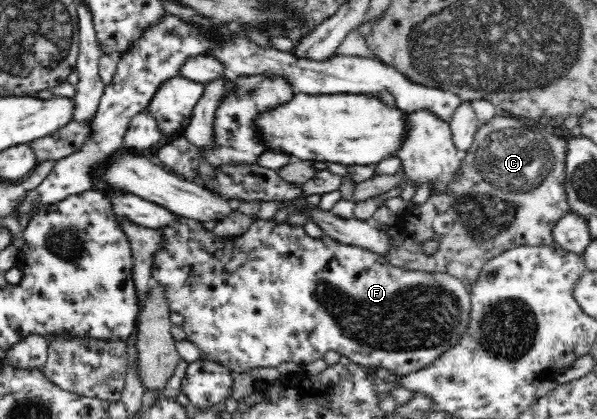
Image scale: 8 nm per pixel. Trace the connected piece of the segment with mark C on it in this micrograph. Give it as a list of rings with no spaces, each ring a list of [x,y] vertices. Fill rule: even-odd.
[[[495,115],[491,120],[483,124],[483,126],[477,129],[475,133],[474,140],[470,144],[469,150],[462,155],[462,165],[459,170],[460,176],[456,179],[456,183],[449,185],[449,192],[447,194],[431,194],[429,199],[426,202],[421,204],[414,204],[409,202],[409,206],[405,208],[405,212],[399,217],[397,226],[399,226],[398,234],[401,242],[395,244],[393,248],[399,246],[397,252],[391,252],[387,256],[387,260],[395,266],[401,266],[401,268],[411,268],[414,271],[425,271],[425,272],[440,272],[447,273],[459,280],[462,280],[464,285],[473,284],[478,278],[480,270],[483,268],[489,260],[511,250],[511,248],[517,248],[519,246],[531,246],[531,247],[553,247],[556,245],[555,239],[553,238],[553,230],[555,224],[558,224],[558,221],[567,216],[570,212],[570,204],[568,203],[567,194],[566,194],[566,154],[567,152],[567,141],[555,135],[553,128],[551,126],[534,126],[532,122],[524,122],[518,118],[513,117],[504,117]],[[437,216],[443,216],[441,220],[445,220],[445,216],[451,220],[451,226],[445,234],[439,234],[435,232],[433,228],[433,222],[437,220]],[[427,239],[437,239],[439,242],[439,251],[434,256],[427,256],[423,253],[423,244],[427,242]]]

